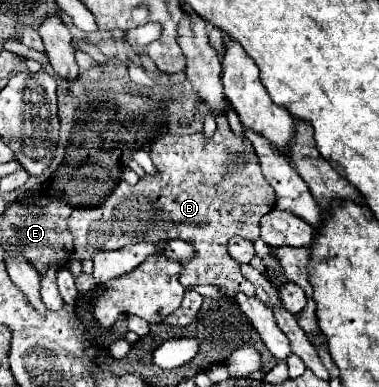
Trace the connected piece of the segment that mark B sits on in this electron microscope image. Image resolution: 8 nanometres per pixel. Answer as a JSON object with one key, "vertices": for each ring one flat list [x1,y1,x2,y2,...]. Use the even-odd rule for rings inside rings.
{"vertices":[[224,114,216,122,216,132,210,138,202,132,192,136,158,136,150,146,150,158,158,174,144,174,136,186,128,186,120,176,116,188,98,206,72,208,84,216,98,218,98,224,84,228,84,236,74,238,74,254,84,260,98,250,122,248,134,242,162,244,182,238,194,246,194,258,182,262,182,286,210,284,222,288,230,298,238,292,252,296,256,290,230,258,226,244,236,234,252,242,260,237,260,218,274,208,274,188,262,176,254,146,232,132]]}

